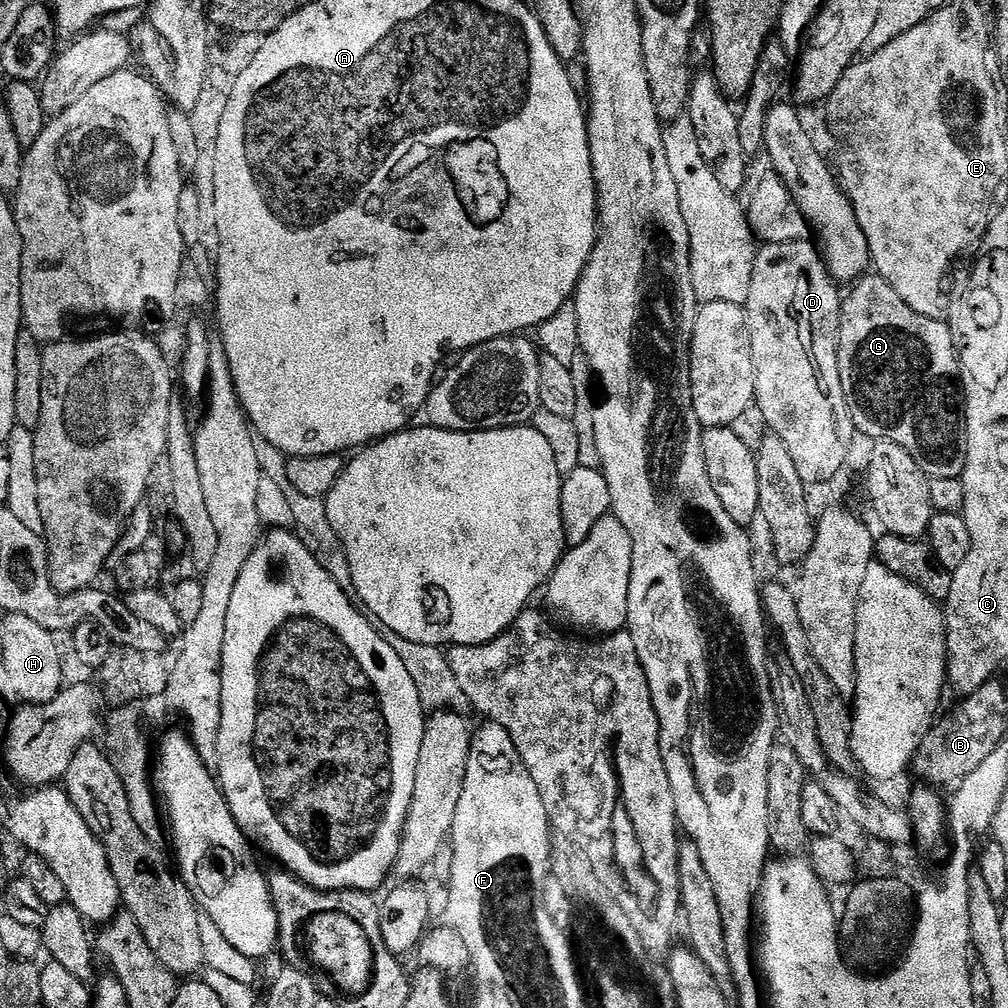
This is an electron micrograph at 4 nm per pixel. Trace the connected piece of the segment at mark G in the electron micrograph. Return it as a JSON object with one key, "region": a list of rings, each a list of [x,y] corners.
{"region":[[[865,274],[849,288],[852,289],[849,290],[848,294],[846,292],[846,295],[841,299],[840,341],[837,354],[842,386],[845,388],[845,396],[848,399],[854,422],[856,423],[856,431],[863,433],[865,437],[871,438],[876,442],[889,440],[898,446],[902,446],[920,463],[921,470],[932,480],[937,480],[938,478],[961,479],[964,475],[966,454],[968,453],[964,430],[966,404],[962,399],[960,385],[960,357],[956,347],[956,338],[952,334],[951,327],[944,320],[926,318],[922,314],[910,310],[910,306],[906,306],[906,302],[894,290],[894,286],[890,286],[890,282],[886,282],[886,278],[882,278],[878,274]]]}

